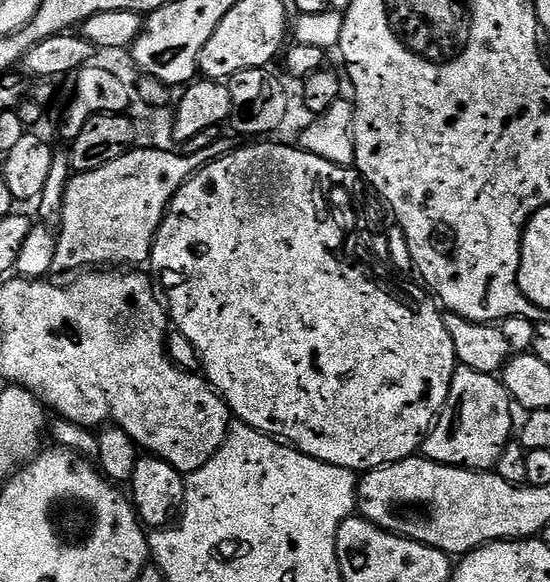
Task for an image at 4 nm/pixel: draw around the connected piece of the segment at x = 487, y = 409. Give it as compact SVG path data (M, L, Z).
M456 368L447 402L427 434L421 446L422 452L431 461L456 465L458 469L494 470L500 455L513 437L511 409L513 410L512 399L498 376Z

